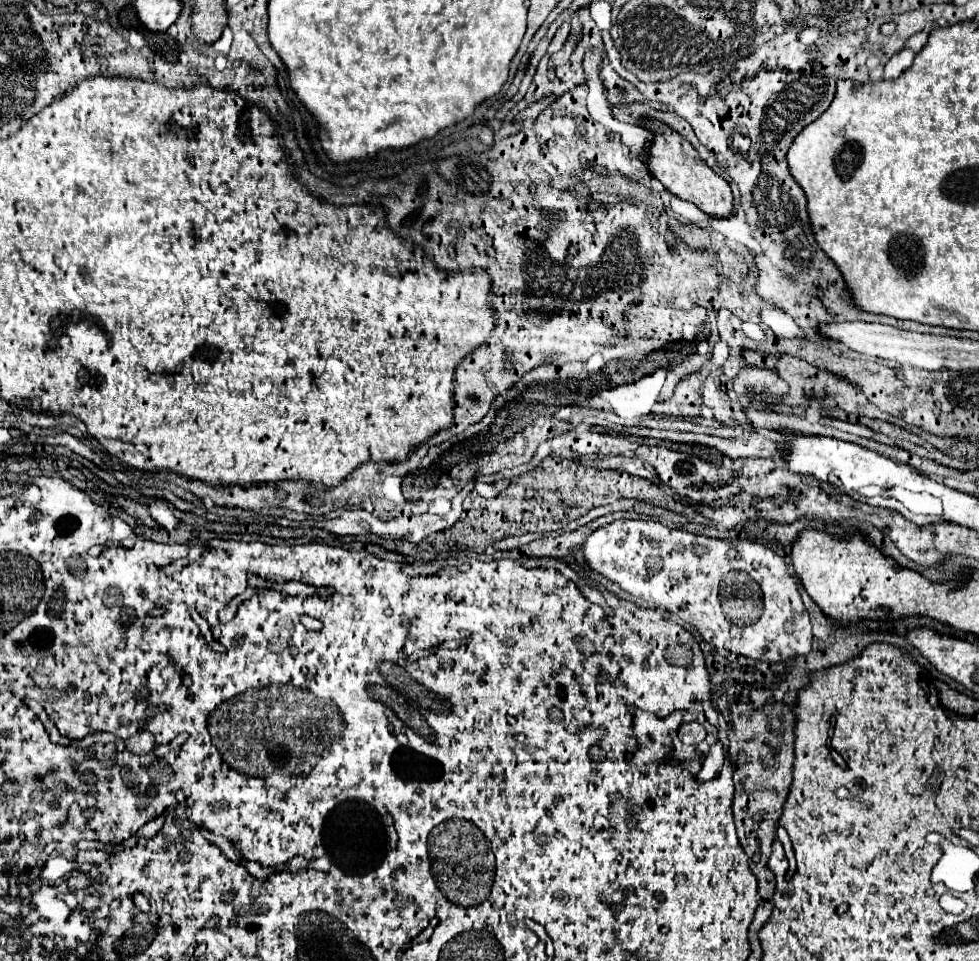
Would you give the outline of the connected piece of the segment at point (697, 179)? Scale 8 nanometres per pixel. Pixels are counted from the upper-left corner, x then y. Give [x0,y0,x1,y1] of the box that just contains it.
[643,117,733,217]

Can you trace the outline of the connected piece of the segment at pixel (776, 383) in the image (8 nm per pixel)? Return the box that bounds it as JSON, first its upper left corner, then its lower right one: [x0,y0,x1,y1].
[733,367,789,395]

